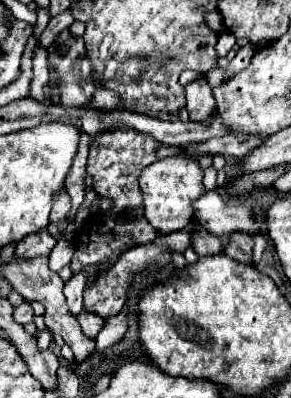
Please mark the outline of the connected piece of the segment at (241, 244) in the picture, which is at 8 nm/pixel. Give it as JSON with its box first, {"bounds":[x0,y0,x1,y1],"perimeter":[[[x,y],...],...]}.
{"bounds":[224,231,254,263],"perimeter":[[[236,231],[228,237],[228,245],[226,245],[224,253],[230,255],[232,259],[236,259],[236,261],[250,263],[252,261],[252,245],[254,245],[254,241],[248,233]]]}

